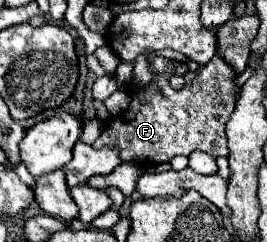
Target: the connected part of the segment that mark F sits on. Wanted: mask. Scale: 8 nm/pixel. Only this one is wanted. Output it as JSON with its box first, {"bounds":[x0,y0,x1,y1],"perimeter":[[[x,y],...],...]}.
{"bounds":[93,55,239,163],"perimeter":[[[215,55],[181,91],[173,91],[167,83],[161,83],[161,75],[147,85],[131,81],[131,105],[125,111],[129,115],[123,113],[123,121],[115,121],[113,129],[103,131],[93,147],[111,147],[113,143],[119,147],[121,159],[129,163],[165,163],[175,155],[189,155],[195,149],[201,149],[213,157],[227,157],[229,149],[225,121],[237,103],[237,77],[239,73],[225,59]]]}

